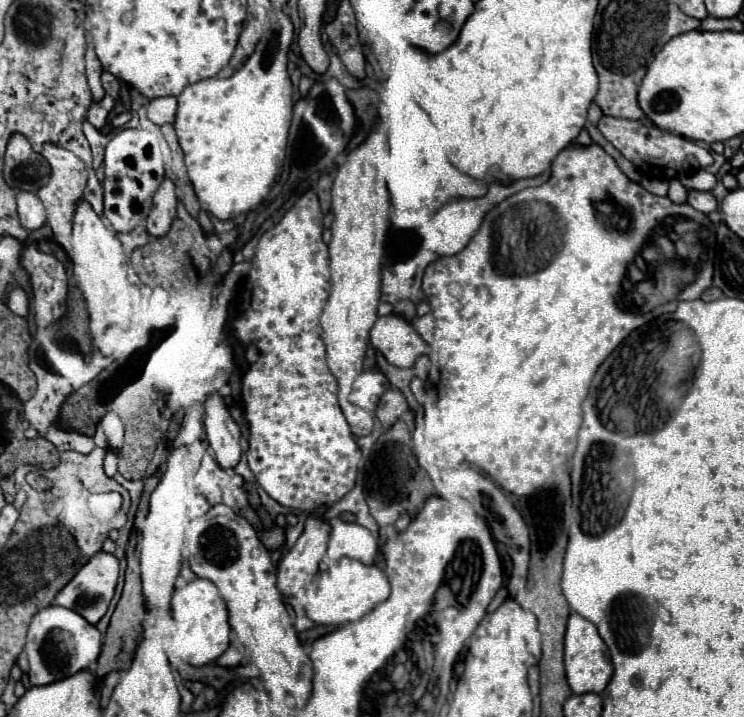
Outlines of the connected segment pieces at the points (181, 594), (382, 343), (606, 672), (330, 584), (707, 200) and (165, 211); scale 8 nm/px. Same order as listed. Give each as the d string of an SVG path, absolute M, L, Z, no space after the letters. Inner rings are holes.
M194 579L182 589L176 589L172 595L172 615L176 621L176 631L170 639L172 651L186 663L200 667L216 661L230 645L230 623L228 609L220 597L218 587L208 579Z
M396 313L378 317L370 329L370 343L374 349L382 351L388 363L404 369L412 367L416 357L430 351L414 327Z
M572 613L568 619L568 627L566 627L566 643L564 643L564 665L566 665L566 679L568 685L572 687L574 693L582 695L582 693L602 693L614 673L614 667L610 663L610 655L608 655L608 647L604 645L604 641L600 639L596 625L590 623L588 619L580 617L578 613Z
M342 557L340 563L336 563L334 567L320 571L310 583L310 589L306 589L306 615L316 625L350 623L358 621L362 615L372 611L372 607L382 603L382 599L388 599L388 595L390 585L382 569Z
M688 191L688 203L702 213L716 211L716 207L718 207L718 203L710 191Z
M164 179L162 187L154 195L152 211L146 219L146 231L152 237L162 237L168 233L172 219L176 217L176 193L174 193L174 179Z

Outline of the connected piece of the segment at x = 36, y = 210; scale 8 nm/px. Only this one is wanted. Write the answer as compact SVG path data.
M20 191L16 195L16 203L18 203L18 217L20 217L20 223L24 229L34 231L44 225L46 213L44 213L44 205L36 193Z

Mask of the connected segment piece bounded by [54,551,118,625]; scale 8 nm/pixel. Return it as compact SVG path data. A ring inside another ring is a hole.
M100 551L98 555L94 555L78 573L76 577L56 595L54 605L72 609L76 613L80 613L88 623L96 625L108 611L108 605L114 597L114 589L118 583L118 559L112 553L104 553Z

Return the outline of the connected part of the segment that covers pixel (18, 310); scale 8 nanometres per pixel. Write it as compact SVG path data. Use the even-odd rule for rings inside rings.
M16 287L16 289L10 293L10 297L8 297L8 309L10 309L12 313L20 315L20 317L24 317L24 315L28 313L28 297L26 297L26 293L24 293L20 287Z

